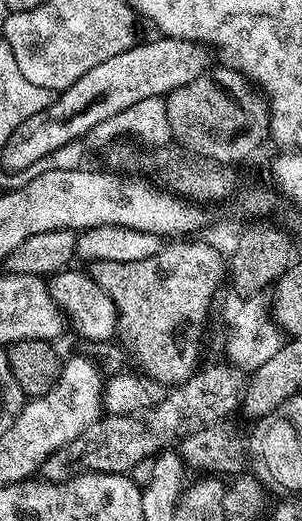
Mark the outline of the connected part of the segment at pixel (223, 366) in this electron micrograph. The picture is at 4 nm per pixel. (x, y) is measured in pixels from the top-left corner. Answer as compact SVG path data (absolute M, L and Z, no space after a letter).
M227 361L216 363L213 367L203 367L193 371L191 377L183 383L173 386L169 390L172 392L161 403L159 400L139 415L105 414L73 443L46 457L38 472L39 478L45 483L65 483L70 472L107 475L130 473L138 461L153 458L157 451L165 450L184 436L198 433L198 429L206 429L215 423L225 422L244 402L245 372Z

